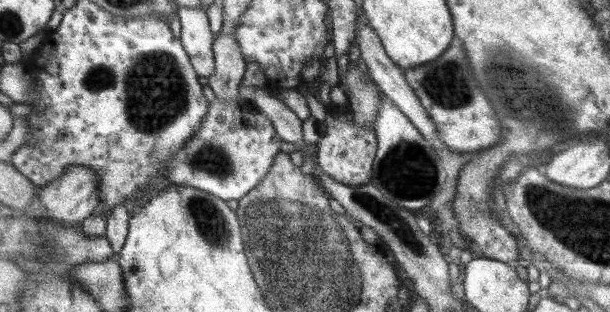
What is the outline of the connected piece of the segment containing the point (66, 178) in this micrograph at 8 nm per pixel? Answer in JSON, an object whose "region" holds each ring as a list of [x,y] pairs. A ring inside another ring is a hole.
{"region":[[[70,164],[70,168],[66,168],[66,171],[59,178],[38,189],[39,200],[45,208],[43,218],[55,223],[65,224],[65,227],[69,224],[83,223],[85,218],[99,211],[98,180],[101,180],[101,178],[98,178],[92,168],[80,166],[80,164]]]}

